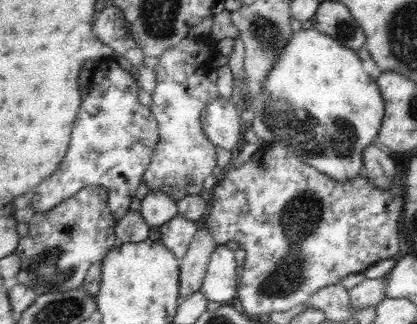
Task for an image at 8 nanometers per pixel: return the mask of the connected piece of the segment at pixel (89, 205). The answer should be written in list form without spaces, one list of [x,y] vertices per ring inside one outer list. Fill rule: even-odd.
[[[90,185],[49,214],[37,213],[28,223],[29,231],[16,250],[22,261],[18,282],[34,288],[39,295],[84,286],[92,266],[104,261],[118,242],[119,222],[110,210],[108,198],[106,187]]]

